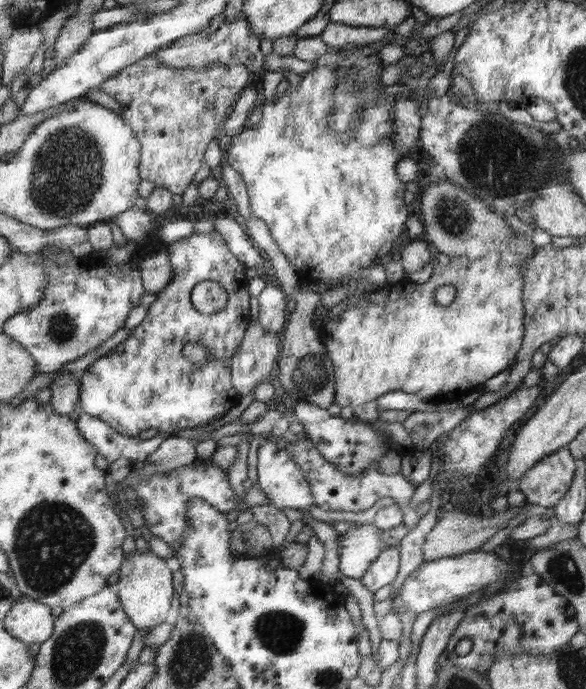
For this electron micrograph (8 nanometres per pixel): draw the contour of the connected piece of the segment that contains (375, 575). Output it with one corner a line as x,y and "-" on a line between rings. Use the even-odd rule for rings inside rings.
389,546
386,551
368,568
362,576
362,585
372,593
386,585
393,584
399,572
400,554
398,548

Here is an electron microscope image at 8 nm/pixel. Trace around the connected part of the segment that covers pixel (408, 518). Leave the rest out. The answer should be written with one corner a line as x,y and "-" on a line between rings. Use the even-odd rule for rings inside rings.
298,435
290,437
288,440
288,452
293,457
305,474
306,480
310,482
310,488
313,489
314,497
317,498
317,506
325,510
346,510
346,512
364,512
380,498
393,498
396,500
396,505
402,507
404,512
403,524
408,528
408,532
418,526
420,516
416,508
410,506
410,499
414,495
416,486
401,472
395,474
386,474
380,471
380,463
374,463
373,466
368,465
368,471
364,471
360,475
346,475
344,471
339,469
337,465
333,465
330,461
322,456
317,445
309,439
309,435

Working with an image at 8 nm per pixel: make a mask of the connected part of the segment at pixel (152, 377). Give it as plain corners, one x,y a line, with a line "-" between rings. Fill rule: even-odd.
218,231
211,233
194,233
182,240
166,245
168,257
172,263
172,280
170,284
156,292
156,300
146,308
146,318
130,329
128,337
118,345
118,349
110,355
101,357
90,365
80,376
79,402
86,414
108,423
120,434
138,437
149,428
157,428
159,432
172,433
185,428
206,426
210,420
218,420
240,402
240,395
232,386
230,376
230,360
236,354
244,330
250,322
248,308
248,276
240,258
230,251
225,237
-
205,280
214,280
228,291
228,302
222,310
204,314
194,308
191,303
191,292
196,284
-
188,343
200,343
211,352
210,363
196,366
183,354

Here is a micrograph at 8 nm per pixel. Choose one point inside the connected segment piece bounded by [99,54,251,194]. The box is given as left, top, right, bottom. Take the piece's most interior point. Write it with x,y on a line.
174,112

